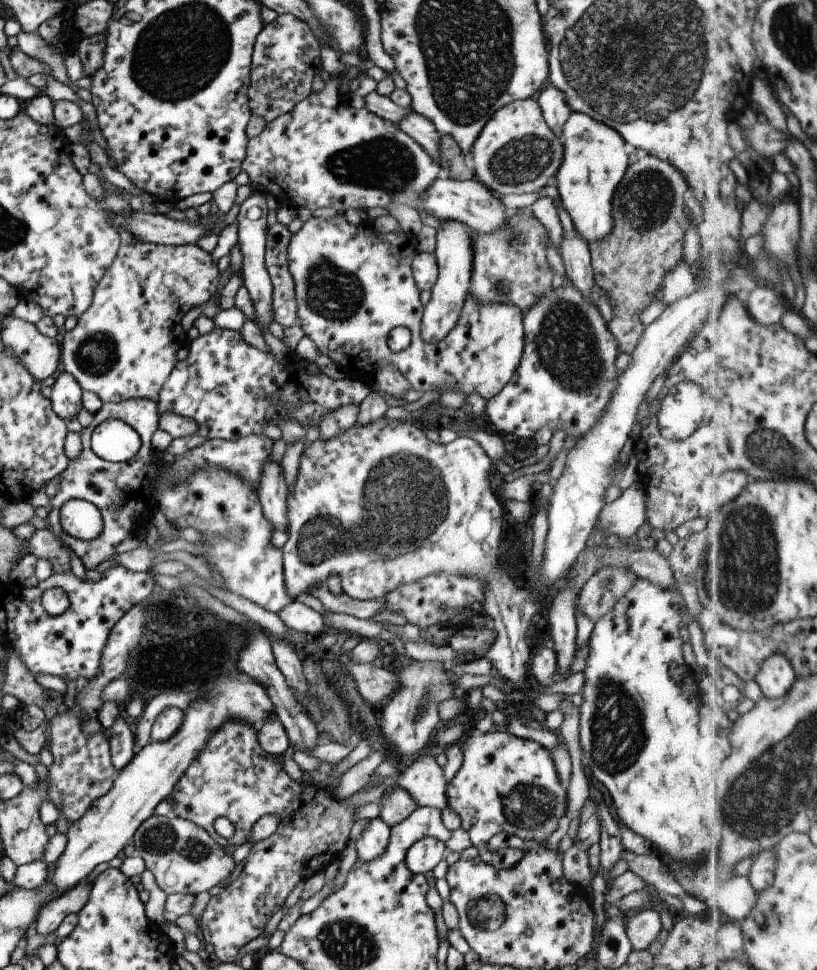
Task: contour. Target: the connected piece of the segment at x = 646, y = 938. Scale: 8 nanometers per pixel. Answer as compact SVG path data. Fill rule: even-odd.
M645 908L624 917L625 934L633 950L647 950L661 931L658 912Z

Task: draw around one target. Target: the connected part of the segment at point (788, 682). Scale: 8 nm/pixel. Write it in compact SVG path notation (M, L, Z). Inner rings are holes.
M775 650L764 661L760 673L757 674L756 681L761 686L764 696L781 698L793 688L797 678L793 662L785 656L783 650Z

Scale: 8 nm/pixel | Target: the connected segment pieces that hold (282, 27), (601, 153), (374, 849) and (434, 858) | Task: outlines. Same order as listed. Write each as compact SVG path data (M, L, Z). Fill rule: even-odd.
M281 13L276 18L261 27L253 43L249 66L249 88L247 88L247 102L249 112L259 116L267 123L281 114L285 114L300 100L303 100L314 89L314 76L320 68L319 45L309 26L292 14Z
M571 111L568 116L563 134L566 147L563 149L561 164L554 174L558 198L571 219L573 231L587 243L599 241L611 230L613 192L628 167L628 154L623 150L625 142L603 122L575 111Z
M379 816L368 820L359 838L354 842L356 860L359 860L359 862L369 862L373 858L379 858L385 852L389 834L390 827Z
M433 837L416 840L405 853L405 866L411 874L423 875L427 870L433 870L443 858L445 846Z

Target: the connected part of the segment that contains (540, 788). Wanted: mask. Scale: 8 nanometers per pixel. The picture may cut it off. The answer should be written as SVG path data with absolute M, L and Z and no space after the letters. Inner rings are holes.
M491 729L484 733L474 731L473 734L466 734L461 744L461 752L461 766L453 778L446 782L446 806L459 817L460 827L467 832L471 846L477 848L477 857L481 862L495 868L509 868L511 862L505 862L501 860L501 856L495 856L493 850L489 850L487 841L494 834L504 832L521 840L546 842L546 838L557 828L557 820L565 814L567 802L565 788L557 778L556 766L549 752L537 742L519 738L504 730Z

